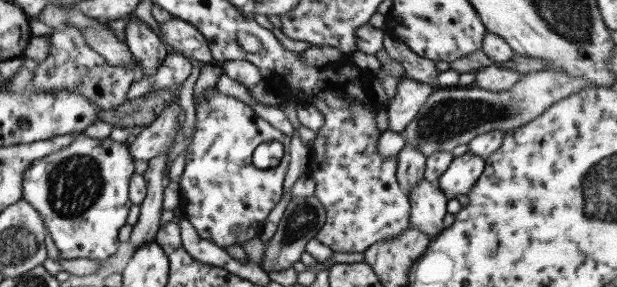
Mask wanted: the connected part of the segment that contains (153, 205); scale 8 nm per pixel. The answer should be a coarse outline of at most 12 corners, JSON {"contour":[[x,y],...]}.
{"contour":[[168,151],[149,160],[147,196],[132,225],[134,250],[153,242],[161,226]]}

